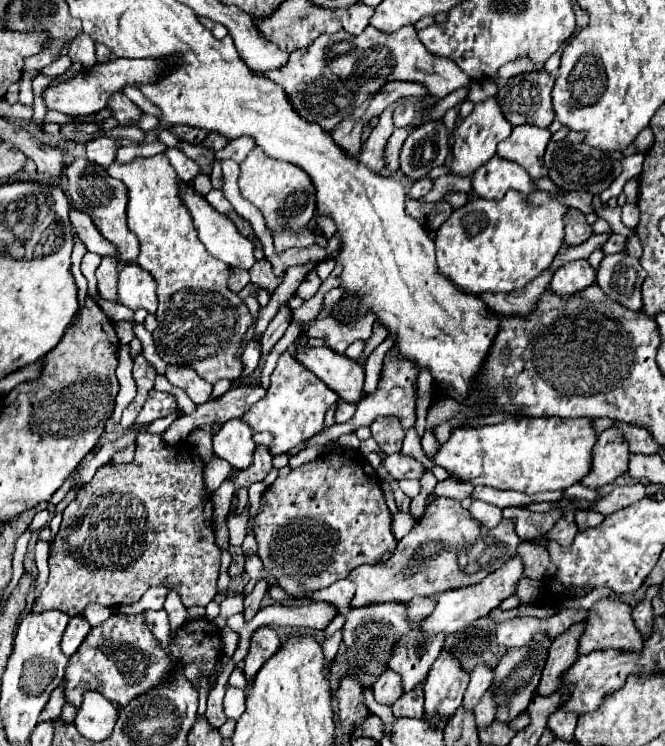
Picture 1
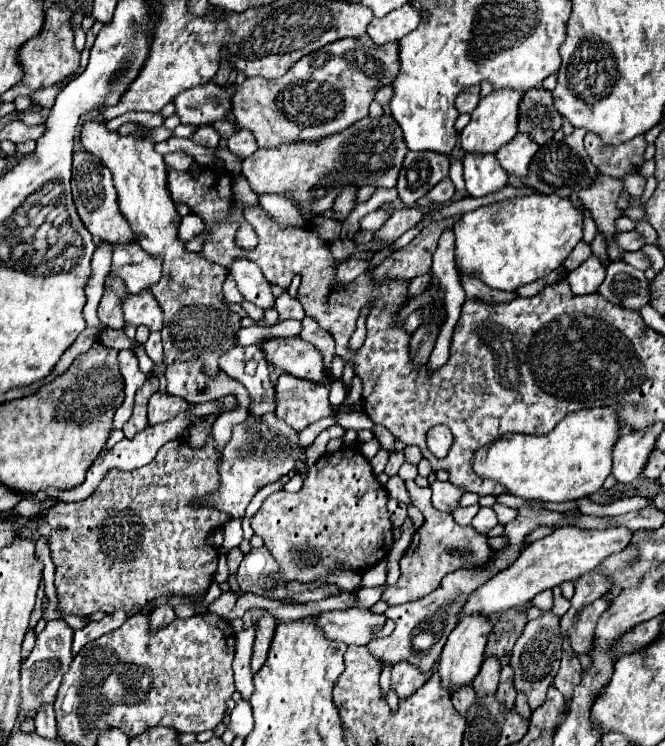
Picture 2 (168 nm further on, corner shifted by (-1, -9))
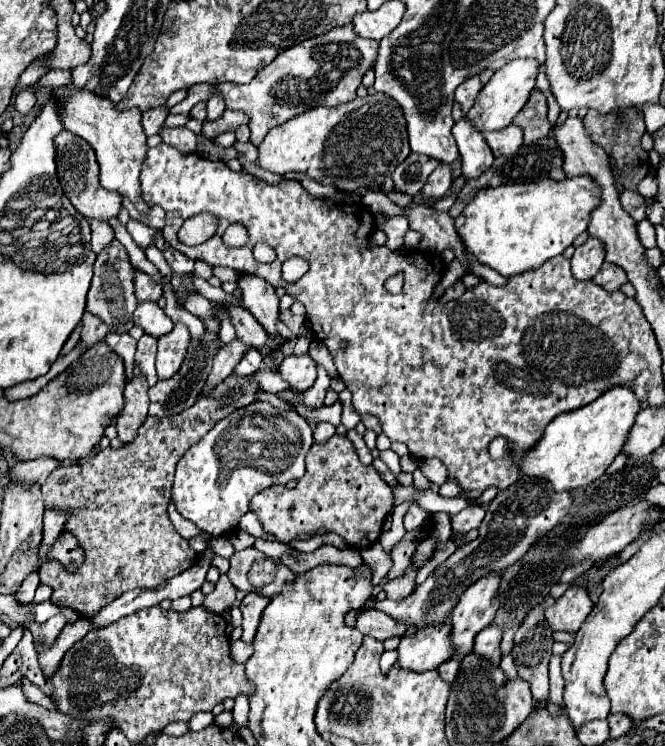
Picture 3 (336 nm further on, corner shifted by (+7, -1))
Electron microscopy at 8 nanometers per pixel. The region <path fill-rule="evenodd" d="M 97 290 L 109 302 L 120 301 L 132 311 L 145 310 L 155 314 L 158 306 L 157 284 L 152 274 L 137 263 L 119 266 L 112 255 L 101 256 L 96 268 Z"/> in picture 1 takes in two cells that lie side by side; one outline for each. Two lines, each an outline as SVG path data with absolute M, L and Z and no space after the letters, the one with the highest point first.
M112 255L101 256L100 265L96 268L97 290L101 298L117 302L119 263Z
M132 263L119 268L117 288L117 301L132 311L142 309L149 314L155 314L157 311L156 280L139 264Z

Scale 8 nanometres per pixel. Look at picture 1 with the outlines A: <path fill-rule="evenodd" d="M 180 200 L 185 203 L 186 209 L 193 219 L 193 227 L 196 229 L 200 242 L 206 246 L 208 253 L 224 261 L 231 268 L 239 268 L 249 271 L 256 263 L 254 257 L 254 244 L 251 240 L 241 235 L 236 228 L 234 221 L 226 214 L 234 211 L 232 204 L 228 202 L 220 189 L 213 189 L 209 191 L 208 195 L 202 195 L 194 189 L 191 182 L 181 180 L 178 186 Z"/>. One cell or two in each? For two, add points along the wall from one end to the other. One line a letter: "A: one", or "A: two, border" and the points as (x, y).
A: two, border (205, 195), (204, 197), (219, 212), (225, 215)

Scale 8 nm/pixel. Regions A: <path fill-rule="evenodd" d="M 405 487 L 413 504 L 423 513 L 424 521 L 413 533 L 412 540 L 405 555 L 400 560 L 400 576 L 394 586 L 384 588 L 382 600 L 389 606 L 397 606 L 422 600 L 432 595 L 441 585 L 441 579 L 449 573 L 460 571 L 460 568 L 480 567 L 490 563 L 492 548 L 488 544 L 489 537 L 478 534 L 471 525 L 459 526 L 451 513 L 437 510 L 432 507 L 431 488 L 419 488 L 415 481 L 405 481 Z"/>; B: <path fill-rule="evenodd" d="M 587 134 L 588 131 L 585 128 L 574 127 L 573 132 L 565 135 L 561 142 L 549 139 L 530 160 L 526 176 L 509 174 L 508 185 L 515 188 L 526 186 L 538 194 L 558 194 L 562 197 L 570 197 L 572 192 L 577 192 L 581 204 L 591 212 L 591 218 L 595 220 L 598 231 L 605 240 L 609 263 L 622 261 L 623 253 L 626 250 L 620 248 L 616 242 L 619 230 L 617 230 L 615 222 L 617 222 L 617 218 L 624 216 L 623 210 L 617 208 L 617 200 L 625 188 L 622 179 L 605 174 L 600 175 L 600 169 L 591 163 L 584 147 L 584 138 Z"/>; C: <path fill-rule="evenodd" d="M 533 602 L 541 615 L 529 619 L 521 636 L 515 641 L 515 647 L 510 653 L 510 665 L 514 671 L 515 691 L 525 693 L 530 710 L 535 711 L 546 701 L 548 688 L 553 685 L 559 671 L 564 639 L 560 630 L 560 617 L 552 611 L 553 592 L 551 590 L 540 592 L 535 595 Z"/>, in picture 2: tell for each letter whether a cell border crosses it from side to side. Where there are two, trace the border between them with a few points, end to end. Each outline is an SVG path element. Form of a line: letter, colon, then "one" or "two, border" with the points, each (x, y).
A: one
B: two, border (600, 175), (589, 185), (578, 193)
C: one

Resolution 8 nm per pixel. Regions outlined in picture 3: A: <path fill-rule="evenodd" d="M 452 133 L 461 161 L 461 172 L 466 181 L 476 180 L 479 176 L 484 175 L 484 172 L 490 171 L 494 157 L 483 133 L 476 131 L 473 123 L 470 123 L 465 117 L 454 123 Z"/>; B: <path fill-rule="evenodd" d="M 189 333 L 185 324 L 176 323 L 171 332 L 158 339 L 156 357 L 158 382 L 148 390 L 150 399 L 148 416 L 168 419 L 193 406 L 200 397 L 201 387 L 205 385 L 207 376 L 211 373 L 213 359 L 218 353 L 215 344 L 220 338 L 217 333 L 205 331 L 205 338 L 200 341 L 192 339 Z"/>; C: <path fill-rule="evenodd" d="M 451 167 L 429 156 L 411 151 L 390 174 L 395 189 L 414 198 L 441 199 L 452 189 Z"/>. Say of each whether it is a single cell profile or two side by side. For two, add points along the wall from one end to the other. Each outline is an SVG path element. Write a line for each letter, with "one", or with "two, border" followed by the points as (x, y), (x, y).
A: one
B: two, border (192, 339), (180, 368), (167, 379), (160, 379), (158, 381)
C: two, border (439, 162), (424, 181), (419, 192), (420, 195)

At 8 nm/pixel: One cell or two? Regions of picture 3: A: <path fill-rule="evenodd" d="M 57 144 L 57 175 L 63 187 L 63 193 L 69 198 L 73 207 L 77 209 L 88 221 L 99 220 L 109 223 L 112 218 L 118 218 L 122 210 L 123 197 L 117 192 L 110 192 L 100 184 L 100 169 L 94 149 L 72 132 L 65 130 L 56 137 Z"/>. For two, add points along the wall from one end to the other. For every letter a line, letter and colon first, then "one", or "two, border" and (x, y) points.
A: one

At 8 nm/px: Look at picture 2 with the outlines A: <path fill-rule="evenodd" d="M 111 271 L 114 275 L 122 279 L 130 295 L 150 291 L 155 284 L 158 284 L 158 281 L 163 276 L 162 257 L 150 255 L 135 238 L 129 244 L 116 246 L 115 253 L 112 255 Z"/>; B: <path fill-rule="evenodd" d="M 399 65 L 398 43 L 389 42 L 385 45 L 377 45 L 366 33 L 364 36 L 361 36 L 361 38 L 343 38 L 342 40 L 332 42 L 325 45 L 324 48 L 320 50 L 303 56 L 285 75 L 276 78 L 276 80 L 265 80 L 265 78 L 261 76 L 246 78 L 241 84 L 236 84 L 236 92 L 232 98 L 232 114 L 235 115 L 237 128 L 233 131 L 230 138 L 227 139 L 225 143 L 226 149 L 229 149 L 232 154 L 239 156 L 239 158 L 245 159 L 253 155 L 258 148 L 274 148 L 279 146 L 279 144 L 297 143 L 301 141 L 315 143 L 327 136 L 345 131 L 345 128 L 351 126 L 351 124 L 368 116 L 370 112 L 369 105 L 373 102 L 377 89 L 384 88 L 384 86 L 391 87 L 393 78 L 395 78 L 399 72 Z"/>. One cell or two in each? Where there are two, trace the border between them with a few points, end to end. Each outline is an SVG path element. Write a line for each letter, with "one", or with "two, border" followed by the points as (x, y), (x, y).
A: one
B: two, border (237, 128), (248, 129), (260, 147)

